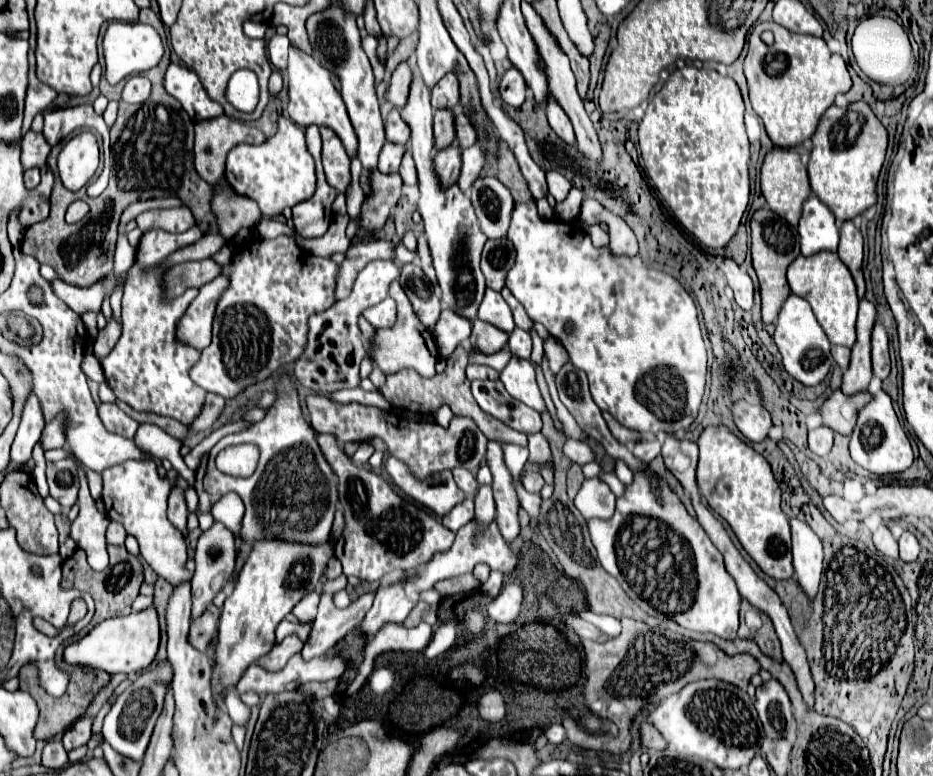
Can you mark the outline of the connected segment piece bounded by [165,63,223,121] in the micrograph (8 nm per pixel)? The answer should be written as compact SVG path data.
M177 63L169 65L165 73L165 89L169 95L181 101L183 109L189 113L193 121L213 119L223 113L223 109L215 105L215 101L209 101L195 73L183 65L177 65Z

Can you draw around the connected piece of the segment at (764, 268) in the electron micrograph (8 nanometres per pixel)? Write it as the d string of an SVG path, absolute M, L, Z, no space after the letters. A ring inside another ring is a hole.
M769 207L757 209L751 217L751 255L753 267L759 277L759 291L761 291L761 315L765 323L773 323L783 301L789 297L791 289L785 279L785 271L789 263L799 255L799 235L797 229L791 227L783 217L773 213Z

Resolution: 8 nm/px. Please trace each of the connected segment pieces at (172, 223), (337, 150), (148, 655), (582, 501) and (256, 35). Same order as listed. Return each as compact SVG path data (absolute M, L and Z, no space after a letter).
M175 207L175 209L157 209L157 211L145 211L137 217L137 225L141 231L147 231L151 227L161 227L171 233L181 233L195 225L195 217L187 207Z
M321 129L321 137L323 137L323 167L327 183L335 187L339 193L347 195L347 189L351 185L349 155L345 153L345 147L331 129Z
M149 607L139 613L131 613L127 617L113 617L97 627L89 635L85 635L81 641L69 645L63 653L63 659L67 663L81 663L93 669L105 669L107 673L137 673L147 669L159 649L161 641L161 629L159 629L159 619L155 607Z
M597 477L585 479L575 497L575 507L585 519L593 519L593 517L609 519L615 509L615 495Z
M245 21L243 23L243 31L247 33L247 37L253 37L253 39L263 39L267 31L268 24L257 21Z

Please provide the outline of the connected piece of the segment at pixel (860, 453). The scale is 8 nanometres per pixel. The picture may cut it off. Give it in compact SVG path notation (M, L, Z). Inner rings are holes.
M883 389L873 393L871 401L859 411L857 425L855 425L855 429L851 433L851 441L849 441L849 453L857 465L861 465L863 469L867 469L869 473L875 473L875 475L901 473L911 467L911 463L913 463L911 443L907 439L905 427L901 425L901 421L895 415L891 397Z

